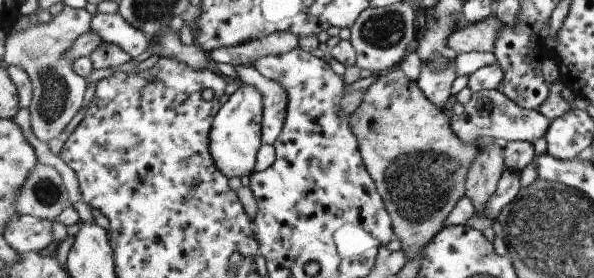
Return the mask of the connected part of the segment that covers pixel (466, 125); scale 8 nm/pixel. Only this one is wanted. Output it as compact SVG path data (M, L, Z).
M501 89L476 92L464 105L464 112L461 115L451 114L451 121L456 133L467 143L476 143L481 137L496 138L503 143L532 142L545 137L553 122L539 111L521 108L512 98L504 95Z

